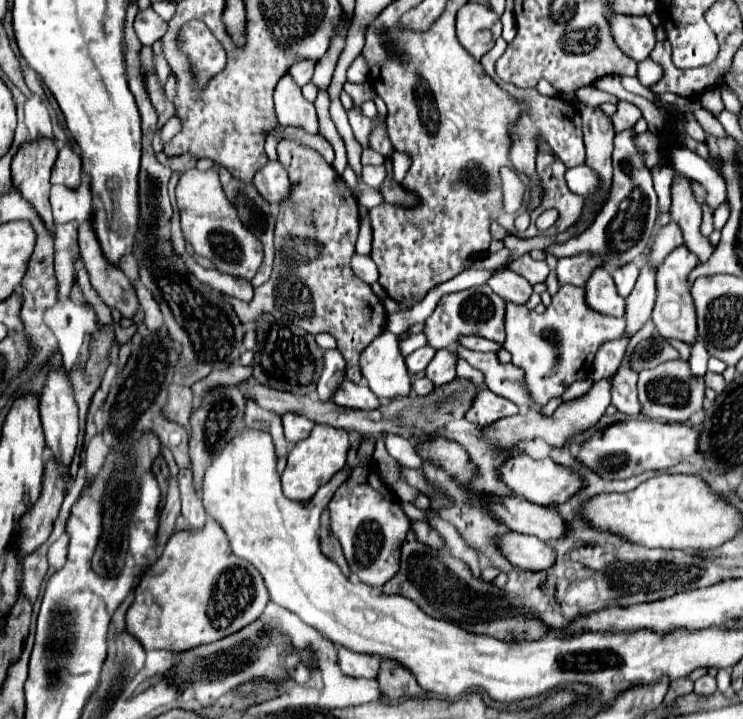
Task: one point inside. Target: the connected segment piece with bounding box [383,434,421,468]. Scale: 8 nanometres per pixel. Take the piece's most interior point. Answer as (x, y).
(398, 447)

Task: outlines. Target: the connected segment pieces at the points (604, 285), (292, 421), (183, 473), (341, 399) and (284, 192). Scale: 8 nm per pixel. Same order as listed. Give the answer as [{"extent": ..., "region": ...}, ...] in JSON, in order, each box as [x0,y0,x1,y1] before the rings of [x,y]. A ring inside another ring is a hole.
[{"extent":[587,268,625,316],"region":[[[597,268],[587,282],[587,302],[593,310],[609,316],[625,314],[625,298],[619,296],[611,274],[605,268]]]},{"extent":[283,412,315,444],"region":[[[287,412],[283,414],[283,428],[285,428],[285,438],[295,444],[299,440],[303,440],[307,434],[311,434],[315,422],[309,420],[307,416],[301,416],[301,414],[293,414],[293,412]]]},{"extent":[179,468,207,528],"region":[[[189,468],[179,470],[179,490],[181,490],[181,514],[183,518],[187,518],[191,528],[201,528],[207,520],[205,508],[201,504],[201,498],[195,492],[195,484],[193,484],[193,474]]]},{"extent":[333,380,381,410],"region":[[[345,380],[339,390],[333,396],[333,402],[339,406],[359,408],[359,410],[373,410],[381,404],[381,400],[369,390],[365,384],[355,384],[351,380]]]},{"extent":[253,160,289,204],"region":[[[269,160],[253,178],[253,184],[261,192],[261,196],[271,202],[279,204],[283,198],[289,196],[289,176],[279,160]]]}]

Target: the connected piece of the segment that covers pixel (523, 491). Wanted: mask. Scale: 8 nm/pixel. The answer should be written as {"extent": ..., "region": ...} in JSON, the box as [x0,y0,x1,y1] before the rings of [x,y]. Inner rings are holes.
{"extent":[497,454,581,506],"region":[[[513,454],[503,460],[503,464],[497,468],[497,476],[513,490],[513,494],[523,496],[525,500],[539,504],[539,506],[553,506],[563,504],[569,496],[573,496],[581,486],[581,478],[565,466],[555,464],[551,458],[545,460],[533,460],[527,454]]]}

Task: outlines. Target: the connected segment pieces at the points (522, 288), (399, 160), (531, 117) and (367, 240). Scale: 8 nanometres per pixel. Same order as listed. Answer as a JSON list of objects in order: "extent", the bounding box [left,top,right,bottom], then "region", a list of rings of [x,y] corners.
[{"extent":[487,268,533,304],"region":[[[509,268],[497,272],[487,284],[503,300],[515,302],[515,304],[525,304],[529,300],[529,296],[533,294],[533,286],[521,274],[515,274]]]},{"extent":[393,152,411,182],"region":[[[393,152],[393,176],[397,182],[401,182],[401,178],[405,178],[407,170],[411,166],[411,156],[407,152]]]},{"extent":[481,38,585,176],"region":[[[497,38],[495,46],[481,58],[481,66],[485,68],[485,72],[503,88],[507,90],[509,94],[521,98],[527,102],[527,114],[523,114],[523,118],[519,120],[517,128],[511,132],[511,138],[513,138],[513,148],[511,148],[511,162],[515,166],[515,170],[527,174],[527,176],[533,176],[535,174],[535,156],[537,156],[537,142],[543,138],[549,142],[551,150],[555,152],[555,156],[559,156],[563,160],[563,164],[567,168],[573,168],[573,166],[579,166],[581,162],[585,162],[585,146],[583,146],[583,128],[581,128],[581,122],[577,118],[577,112],[579,108],[575,104],[571,104],[569,100],[563,100],[563,98],[557,98],[557,96],[543,96],[539,94],[535,88],[517,88],[515,84],[511,82],[503,82],[497,74],[495,74],[495,62],[497,58],[505,52],[507,48],[507,42],[503,38]]]},{"extent":[357,216,371,254],"region":[[[369,216],[363,218],[361,222],[361,230],[359,230],[359,238],[357,238],[357,252],[359,254],[369,254],[371,252],[371,222],[369,222]]]}]

